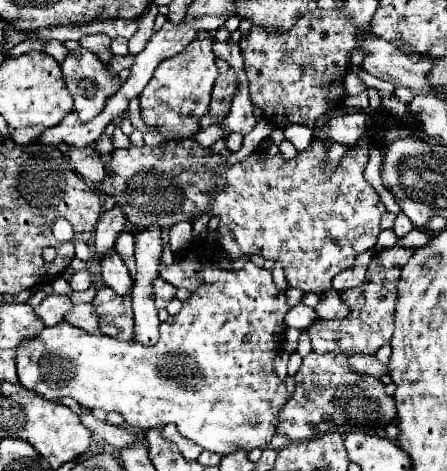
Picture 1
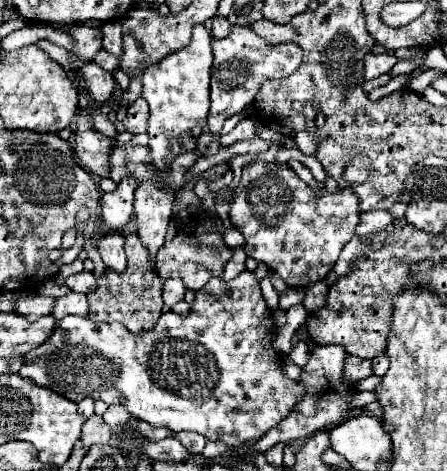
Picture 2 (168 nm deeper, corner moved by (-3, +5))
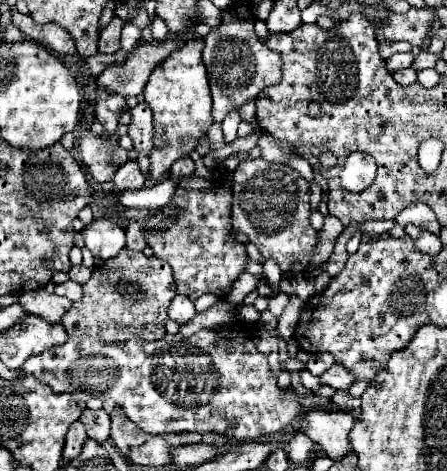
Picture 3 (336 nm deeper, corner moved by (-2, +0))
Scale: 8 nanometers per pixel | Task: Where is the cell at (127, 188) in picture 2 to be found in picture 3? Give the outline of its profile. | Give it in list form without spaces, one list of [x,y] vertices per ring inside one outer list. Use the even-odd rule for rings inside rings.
[[[128,160],[124,166],[118,168],[118,172],[114,174],[114,190],[112,190],[112,196],[118,198],[122,192],[126,190],[138,190],[138,188],[144,188],[144,174],[140,172],[138,168],[138,162],[136,160]]]

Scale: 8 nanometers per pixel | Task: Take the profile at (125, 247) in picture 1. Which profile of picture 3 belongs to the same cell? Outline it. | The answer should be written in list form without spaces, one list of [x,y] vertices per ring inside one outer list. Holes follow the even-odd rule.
[[[122,248],[118,252],[118,258],[106,260],[94,268],[92,278],[84,284],[84,288],[86,288],[86,294],[82,296],[82,300],[74,302],[72,308],[66,312],[66,316],[62,318],[62,324],[70,336],[88,334],[88,336],[98,336],[104,342],[124,342],[130,338],[158,340],[158,338],[162,338],[162,334],[166,334],[166,330],[164,330],[164,322],[168,318],[166,310],[170,306],[170,300],[176,294],[172,268],[166,262],[162,262],[154,256],[148,258],[142,252],[136,252],[130,248]]]

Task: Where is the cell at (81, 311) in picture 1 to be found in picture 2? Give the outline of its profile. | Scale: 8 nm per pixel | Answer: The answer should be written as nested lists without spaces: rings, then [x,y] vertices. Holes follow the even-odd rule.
[[[67,293],[65,297],[55,299],[53,311],[51,315],[61,321],[65,315],[79,315],[79,317],[87,317],[87,297],[81,293]]]

